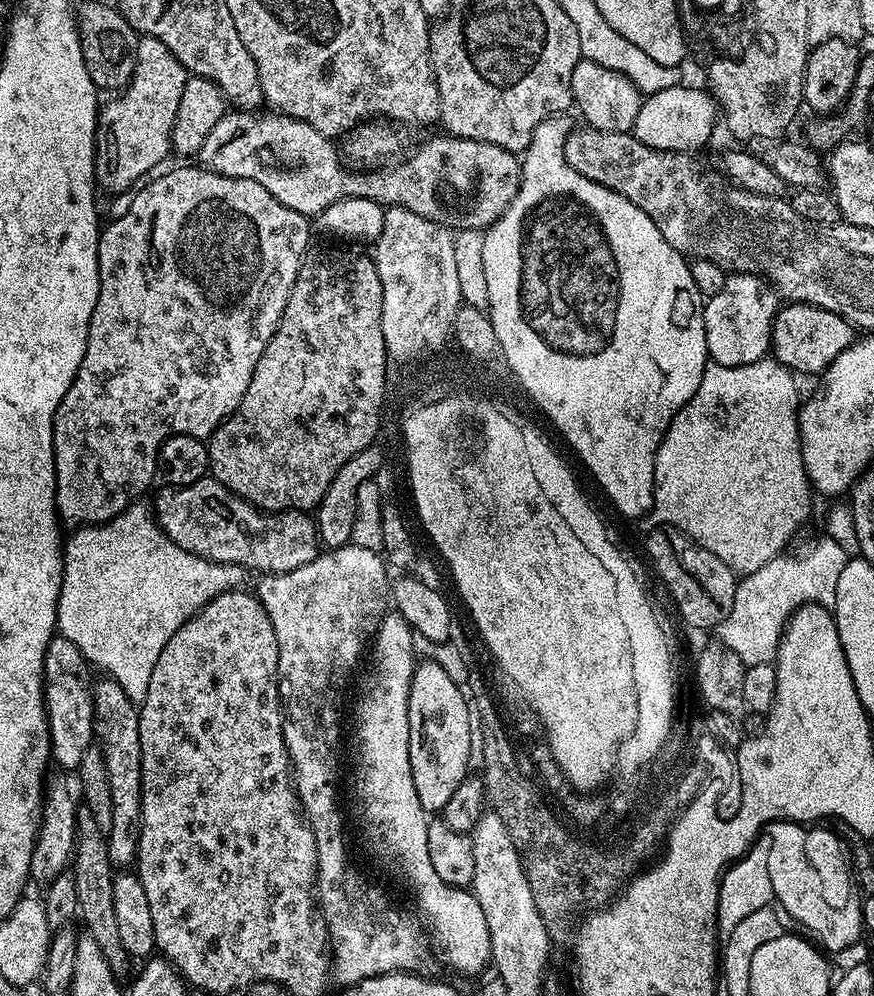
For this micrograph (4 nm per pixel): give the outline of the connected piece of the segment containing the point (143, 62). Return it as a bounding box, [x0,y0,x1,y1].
[96,37,188,192]

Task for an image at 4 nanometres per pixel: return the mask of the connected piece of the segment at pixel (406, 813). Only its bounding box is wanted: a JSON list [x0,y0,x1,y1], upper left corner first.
[356,614,491,976]

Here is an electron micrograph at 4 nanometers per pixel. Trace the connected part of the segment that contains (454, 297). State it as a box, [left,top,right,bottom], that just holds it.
[374,207,462,361]

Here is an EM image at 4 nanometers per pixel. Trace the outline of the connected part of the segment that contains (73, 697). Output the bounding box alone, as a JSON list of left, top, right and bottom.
[41,634,94,771]

